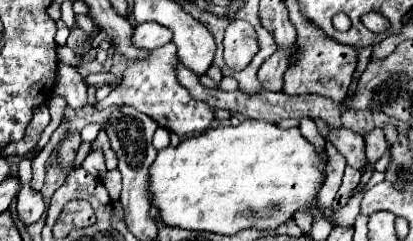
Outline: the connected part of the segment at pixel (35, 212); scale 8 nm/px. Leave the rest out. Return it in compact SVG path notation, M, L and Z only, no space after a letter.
M29 182L21 185L21 191L17 193L17 217L23 225L33 225L39 221L39 217L45 213L43 195L33 191Z

